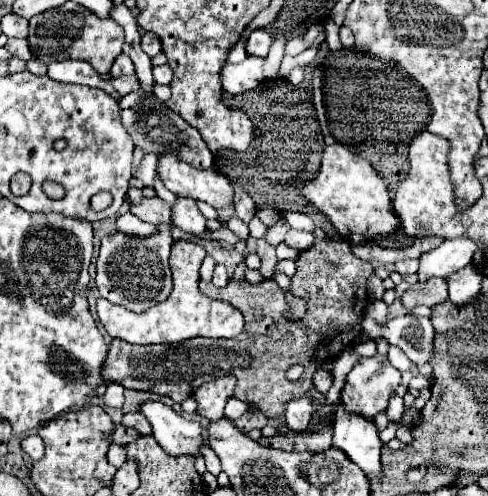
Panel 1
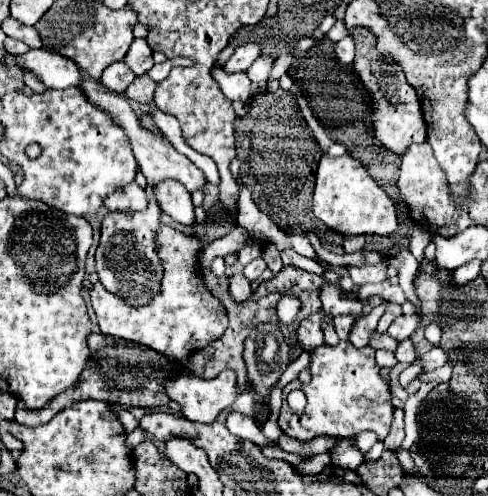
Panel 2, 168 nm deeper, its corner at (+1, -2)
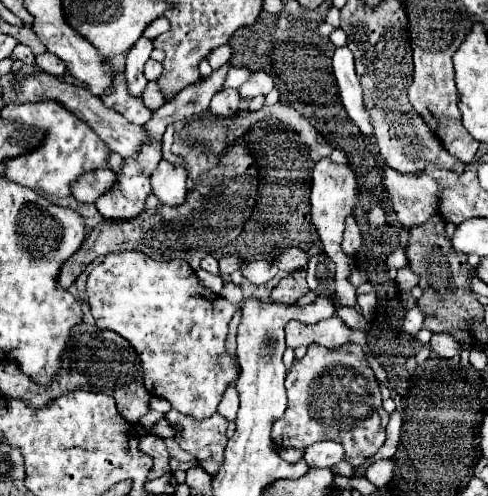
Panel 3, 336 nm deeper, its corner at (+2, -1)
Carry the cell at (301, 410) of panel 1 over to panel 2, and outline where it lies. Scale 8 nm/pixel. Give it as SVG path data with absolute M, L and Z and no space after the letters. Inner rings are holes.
M340 340L340 344L336 346L318 346L314 350L310 350L310 382L302 384L300 380L292 380L290 384L284 386L284 404L280 410L280 418L278 418L278 426L280 430L296 440L312 440L316 436L330 436L330 438L352 438L364 430L370 430L378 436L378 440L382 442L388 436L390 424L392 424L392 396L390 390L386 386L386 382L380 376L380 368L374 362L374 350L370 346L366 348L354 348L352 344L348 344L348 340ZM300 388L306 398L308 404L304 408L302 414L294 414L286 402L286 396L294 390Z

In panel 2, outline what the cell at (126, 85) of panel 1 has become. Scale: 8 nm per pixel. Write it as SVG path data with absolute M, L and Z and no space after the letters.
M138 76L126 90L126 96L138 104L150 104L154 98L156 82L150 76Z

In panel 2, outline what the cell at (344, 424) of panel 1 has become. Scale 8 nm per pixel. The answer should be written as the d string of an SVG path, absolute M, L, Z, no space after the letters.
M338 440L338 448L336 452L332 454L332 460L336 466L342 466L342 468L348 468L348 470L356 470L362 462L364 462L364 456L362 452L358 452L354 446L352 446L352 440Z

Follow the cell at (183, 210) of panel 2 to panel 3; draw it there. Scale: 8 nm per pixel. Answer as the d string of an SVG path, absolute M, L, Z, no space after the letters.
M161 159L151 175L153 195L167 207L179 207L187 199L187 171Z

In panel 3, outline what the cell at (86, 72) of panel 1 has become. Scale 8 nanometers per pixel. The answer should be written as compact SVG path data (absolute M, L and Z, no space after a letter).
M41 53L35 57L35 63L49 75L63 75L67 69L65 69L65 63L53 55L53 53Z

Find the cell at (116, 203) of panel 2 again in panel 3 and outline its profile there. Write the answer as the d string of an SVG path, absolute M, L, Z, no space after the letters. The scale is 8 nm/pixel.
M111 169L95 171L95 175L83 175L79 183L75 183L75 199L81 203L95 203L101 195L111 191L117 183L119 175L113 173Z

